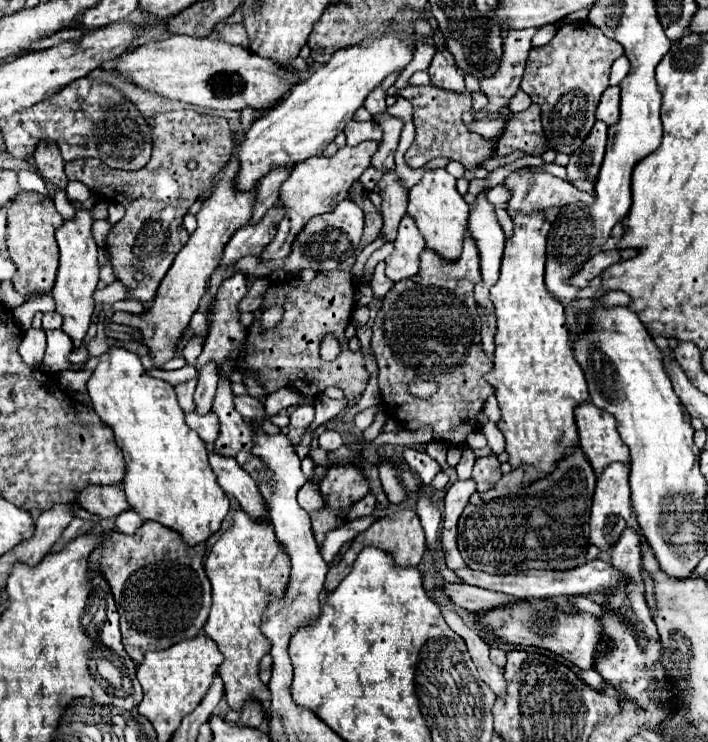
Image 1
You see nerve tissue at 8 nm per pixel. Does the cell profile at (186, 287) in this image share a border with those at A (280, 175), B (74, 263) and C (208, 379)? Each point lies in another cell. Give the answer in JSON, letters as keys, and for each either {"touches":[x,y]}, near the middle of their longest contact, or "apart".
{"A":{"touches":[254,204]},"B":"apart","C":"apart"}

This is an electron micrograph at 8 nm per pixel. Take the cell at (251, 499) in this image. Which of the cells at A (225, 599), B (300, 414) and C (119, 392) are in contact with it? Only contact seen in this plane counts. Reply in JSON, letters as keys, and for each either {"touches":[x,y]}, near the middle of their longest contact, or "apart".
{"A":{"touches":[251,514]},"B":"apart","C":{"touches":[216,476]}}

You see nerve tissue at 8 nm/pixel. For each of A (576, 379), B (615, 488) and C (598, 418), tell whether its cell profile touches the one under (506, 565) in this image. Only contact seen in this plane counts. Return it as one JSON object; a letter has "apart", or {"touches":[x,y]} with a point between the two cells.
{"A":{"touches":[554,460]},"B":{"touches":[590,509]},"C":{"touches":[588,459]}}

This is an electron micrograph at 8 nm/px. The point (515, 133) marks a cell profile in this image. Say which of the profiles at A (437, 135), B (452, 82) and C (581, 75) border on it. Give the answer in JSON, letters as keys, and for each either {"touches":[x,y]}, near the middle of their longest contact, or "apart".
{"A":{"touches":[496,145]},"B":"apart","C":{"touches":[541,122]}}

